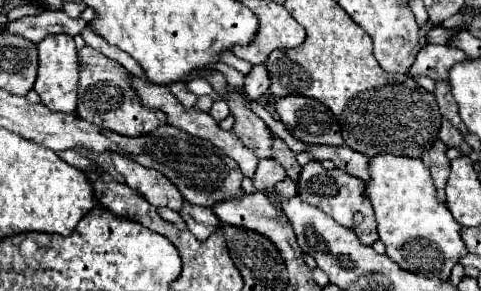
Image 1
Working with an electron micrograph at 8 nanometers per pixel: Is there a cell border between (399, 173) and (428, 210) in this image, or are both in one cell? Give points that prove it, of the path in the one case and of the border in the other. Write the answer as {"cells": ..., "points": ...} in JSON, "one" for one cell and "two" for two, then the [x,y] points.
{"cells":"one","points":[[413,190]]}

